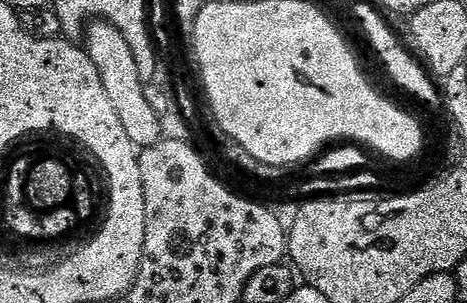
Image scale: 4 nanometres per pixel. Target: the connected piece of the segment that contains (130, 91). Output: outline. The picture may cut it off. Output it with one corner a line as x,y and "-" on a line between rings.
98,20
86,27
83,47
88,52
91,62
95,62
95,70
99,70
99,78
103,82
103,90
107,90
107,98
111,98
111,106
115,106
115,114
119,114
119,122
123,122
123,130
127,138
138,150
151,148
163,138
161,124
163,118
151,110
151,102
147,102
146,84
139,78
139,65
135,62
135,54
131,54
131,46
127,46
127,38
115,30
105,20

